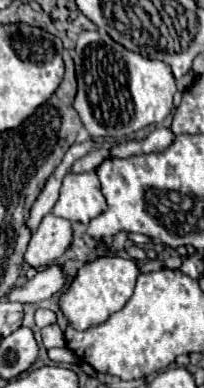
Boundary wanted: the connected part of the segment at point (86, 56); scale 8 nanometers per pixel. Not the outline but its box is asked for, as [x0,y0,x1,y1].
[73,33,177,139]

